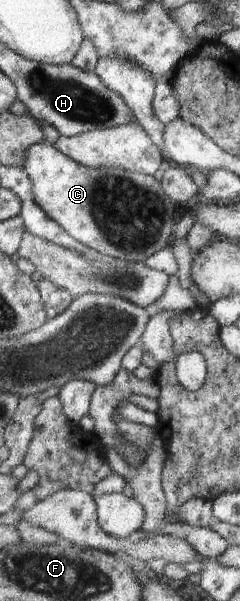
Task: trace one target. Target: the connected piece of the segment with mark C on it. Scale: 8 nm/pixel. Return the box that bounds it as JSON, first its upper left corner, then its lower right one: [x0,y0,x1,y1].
[23,142,175,263]

